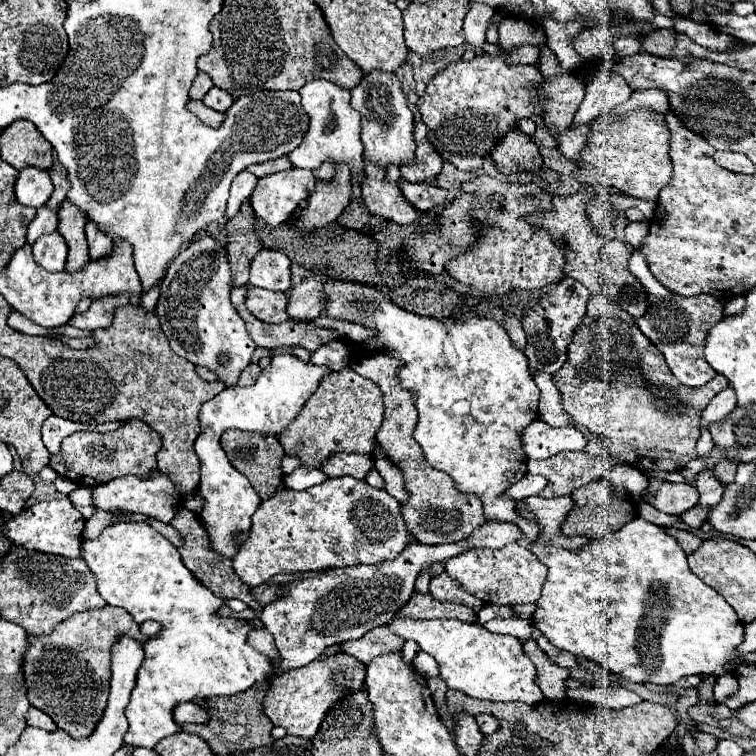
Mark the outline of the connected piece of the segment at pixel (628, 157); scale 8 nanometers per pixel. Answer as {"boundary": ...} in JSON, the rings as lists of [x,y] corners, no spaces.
{"boundary":[[[639,110],[639,112],[631,114],[629,118],[621,118],[615,122],[597,120],[589,134],[589,146],[587,146],[583,158],[585,158],[585,170],[581,170],[581,168],[575,170],[575,178],[579,182],[587,182],[587,184],[597,182],[601,186],[613,186],[627,196],[635,196],[635,198],[643,198],[643,200],[657,200],[659,190],[665,186],[665,182],[669,182],[669,178],[673,174],[673,164],[669,158],[669,130],[665,126],[665,120],[657,114],[653,114],[651,110]]]}

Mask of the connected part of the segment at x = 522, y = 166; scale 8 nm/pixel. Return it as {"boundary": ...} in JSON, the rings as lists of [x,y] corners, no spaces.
{"boundary":[[[511,128],[501,138],[501,142],[491,150],[491,158],[495,162],[495,168],[507,176],[531,170],[531,172],[541,172],[541,178],[547,184],[555,184],[559,180],[557,172],[543,168],[537,144],[533,142],[531,136],[523,134],[519,128]]]}

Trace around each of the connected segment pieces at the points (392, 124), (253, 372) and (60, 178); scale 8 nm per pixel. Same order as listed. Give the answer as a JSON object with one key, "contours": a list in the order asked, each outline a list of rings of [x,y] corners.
{"contours":[[[[371,70],[351,90],[351,106],[361,114],[361,142],[365,156],[375,164],[405,164],[413,162],[413,114],[407,108],[407,96],[393,72]]],[[[251,364],[251,366],[247,366],[247,368],[241,372],[237,386],[251,386],[251,384],[255,384],[255,380],[257,380],[259,372],[261,372],[261,368],[259,368],[257,364]]],[[[49,172],[51,174],[51,182],[53,182],[53,186],[55,186],[55,192],[53,192],[53,196],[49,198],[49,202],[47,202],[47,206],[51,208],[51,210],[59,210],[59,204],[65,200],[65,196],[67,196],[67,192],[69,192],[69,180],[67,180],[67,176],[65,174],[57,174],[57,172]]]]}

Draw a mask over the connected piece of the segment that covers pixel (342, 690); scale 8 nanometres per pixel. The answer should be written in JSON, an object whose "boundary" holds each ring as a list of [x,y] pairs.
{"boundary":[[[341,652],[333,656],[321,656],[319,660],[313,660],[307,666],[271,678],[271,688],[265,696],[265,714],[275,726],[283,726],[287,734],[313,738],[325,718],[325,712],[347,692],[363,688],[363,682],[365,666],[361,666],[353,656]]]}

